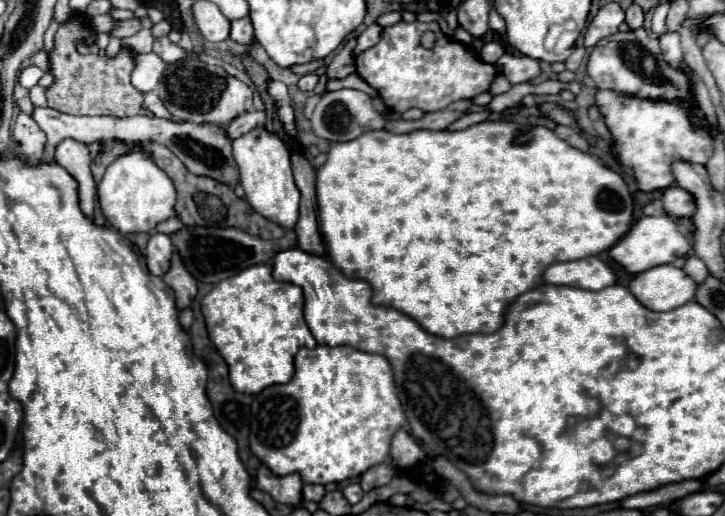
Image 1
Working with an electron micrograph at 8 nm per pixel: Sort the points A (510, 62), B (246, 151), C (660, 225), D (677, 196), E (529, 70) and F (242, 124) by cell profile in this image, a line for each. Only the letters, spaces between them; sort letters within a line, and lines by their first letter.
A E
B
C
D
F

